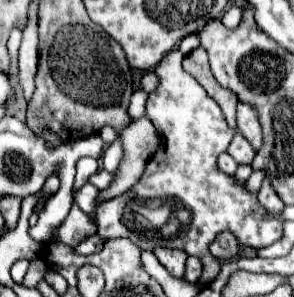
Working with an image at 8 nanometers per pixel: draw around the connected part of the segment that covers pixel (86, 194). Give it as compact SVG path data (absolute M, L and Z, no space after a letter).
M90 183L82 185L76 193L74 193L74 203L88 215L94 215L94 199L96 199L96 193L98 189Z

